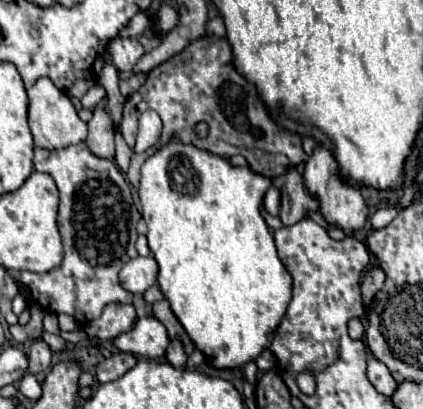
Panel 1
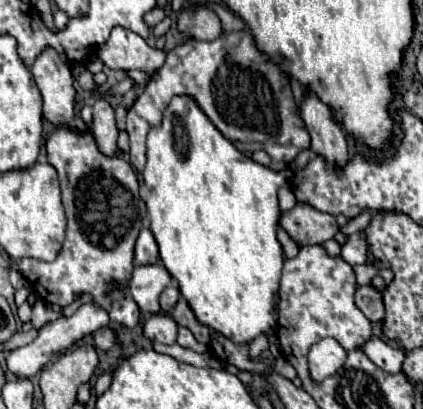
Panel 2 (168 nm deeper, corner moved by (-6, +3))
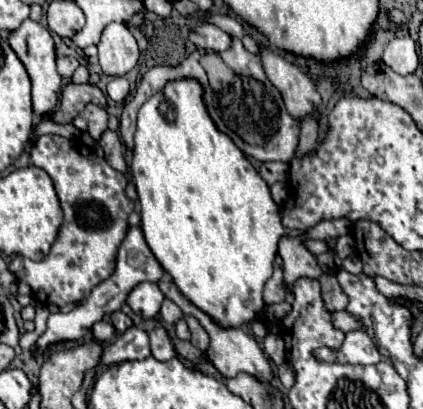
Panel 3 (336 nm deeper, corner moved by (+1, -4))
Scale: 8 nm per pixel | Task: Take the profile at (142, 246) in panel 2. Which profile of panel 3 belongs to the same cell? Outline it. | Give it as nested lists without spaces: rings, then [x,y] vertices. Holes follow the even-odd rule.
[[[138,226],[130,228],[124,242],[120,244],[118,248],[118,254],[116,254],[116,270],[110,278],[102,280],[100,284],[96,284],[96,288],[92,290],[92,294],[88,296],[88,300],[82,304],[82,306],[76,306],[72,308],[70,312],[62,314],[62,312],[56,312],[56,314],[50,314],[48,318],[48,328],[46,332],[38,338],[36,342],[36,354],[42,354],[48,346],[56,344],[56,342],[76,342],[80,338],[86,336],[86,332],[92,328],[94,322],[102,320],[102,316],[106,314],[112,314],[116,310],[120,310],[126,302],[126,296],[130,294],[130,290],[140,284],[140,282],[158,282],[162,278],[164,270],[162,266],[158,264],[158,260],[154,258],[152,250],[148,248],[146,240],[144,240],[144,234]]]

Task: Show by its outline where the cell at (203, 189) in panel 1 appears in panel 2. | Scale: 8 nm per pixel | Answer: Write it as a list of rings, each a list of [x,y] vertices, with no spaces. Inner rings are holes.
[[[175,95],[163,111],[161,125],[147,135],[147,165],[143,169],[145,185],[151,191],[147,215],[161,261],[171,277],[179,281],[181,295],[195,309],[195,317],[235,343],[249,343],[261,333],[273,335],[277,327],[277,295],[283,269],[283,249],[277,241],[281,217],[277,191],[289,183],[287,173],[291,171],[273,171],[245,157],[189,95]]]

